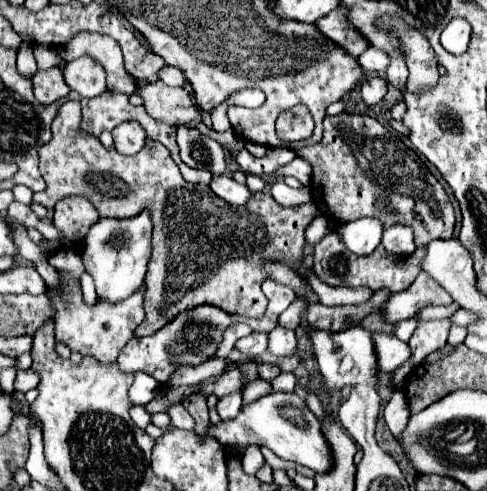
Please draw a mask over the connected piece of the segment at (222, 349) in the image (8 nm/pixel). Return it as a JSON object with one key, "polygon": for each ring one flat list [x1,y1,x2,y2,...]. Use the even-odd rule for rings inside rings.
{"polygon":[[232,323,232,325,224,331,222,343,220,343,220,347,216,349,214,357,220,357,220,359,222,359,222,357,226,357,226,355,232,351,234,343,236,343,240,337,246,337,248,333,252,333,250,325,246,325,246,323]]}

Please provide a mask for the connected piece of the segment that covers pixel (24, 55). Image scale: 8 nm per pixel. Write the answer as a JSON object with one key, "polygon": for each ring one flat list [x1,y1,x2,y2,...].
{"polygon":[[26,41,18,49,18,69,20,69,20,75,24,73,26,77,32,77,38,69,36,61,34,61,34,55,32,55,32,47]]}

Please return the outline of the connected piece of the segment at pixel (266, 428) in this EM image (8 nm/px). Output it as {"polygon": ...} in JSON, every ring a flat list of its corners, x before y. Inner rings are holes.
{"polygon":[[270,393,256,403,242,407,240,415,232,421,220,421,218,425,208,427,208,435,220,441,222,445,266,445,274,455,284,461,308,467,314,473,330,473,334,467,334,457,330,445,322,433,322,423,308,409,306,401,296,393]]}

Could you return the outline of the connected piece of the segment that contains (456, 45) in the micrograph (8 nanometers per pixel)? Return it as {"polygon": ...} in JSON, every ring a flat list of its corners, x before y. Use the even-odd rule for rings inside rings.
{"polygon":[[452,19,442,31,440,41,452,55,464,53,470,43,470,25,464,19]]}

